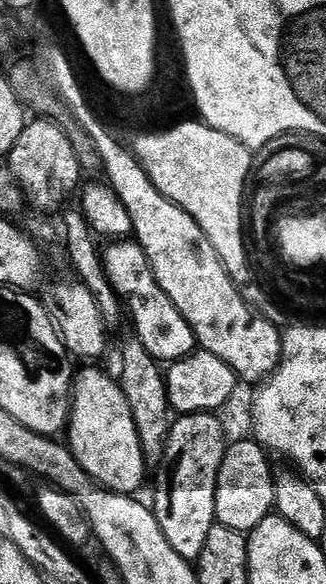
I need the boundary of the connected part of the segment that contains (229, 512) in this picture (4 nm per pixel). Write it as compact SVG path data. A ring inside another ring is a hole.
M247 439L236 440L233 444L231 441L225 447L216 487L216 523L245 534L253 532L258 522L273 515L277 482L277 477L272 476L269 453L255 439Z

